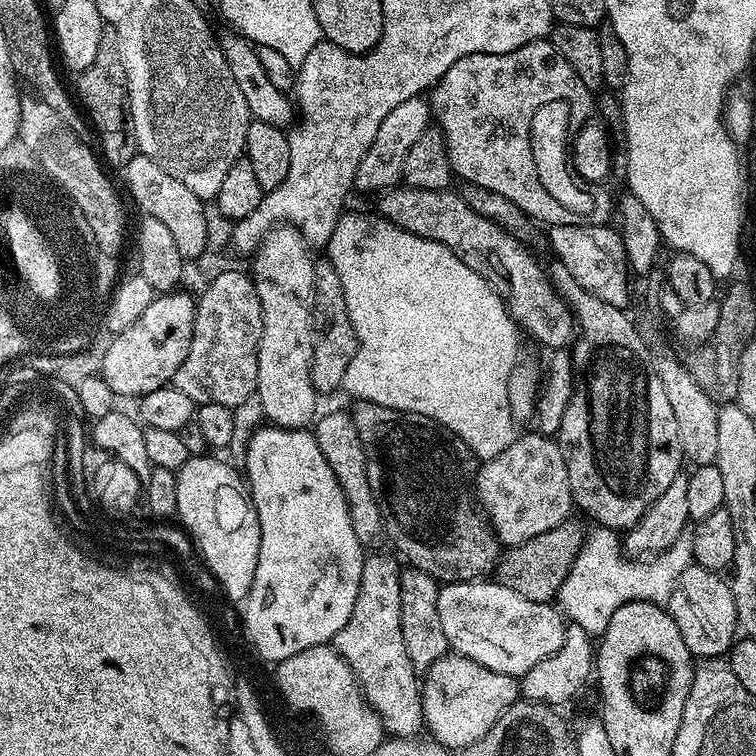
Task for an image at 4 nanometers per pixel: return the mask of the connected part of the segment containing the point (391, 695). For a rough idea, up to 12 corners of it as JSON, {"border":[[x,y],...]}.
{"border":[[364,562],[334,646],[392,738],[425,727],[401,565]]}

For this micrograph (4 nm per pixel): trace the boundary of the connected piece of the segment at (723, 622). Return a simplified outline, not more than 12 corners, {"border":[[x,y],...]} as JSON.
{"border":[[695,562],[666,607],[693,657],[737,639],[732,585]]}

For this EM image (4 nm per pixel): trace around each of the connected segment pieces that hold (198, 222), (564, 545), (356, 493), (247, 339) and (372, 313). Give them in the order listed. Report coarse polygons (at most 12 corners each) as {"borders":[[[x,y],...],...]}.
{"borders":[[[149,156],[123,168],[141,213],[163,222],[178,254],[208,248],[205,201]],[[566,519],[509,547],[495,579],[552,604],[586,528]],[[347,411],[324,413],[314,435],[342,486],[361,546],[383,541],[382,510]],[[228,268],[196,300],[171,387],[198,406],[254,395],[262,306]],[[345,211],[345,389],[481,461],[514,439],[520,352],[462,258]]]}

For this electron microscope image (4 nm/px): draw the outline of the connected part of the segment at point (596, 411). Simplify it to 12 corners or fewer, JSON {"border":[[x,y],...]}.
{"border":[[546,271],[579,328],[572,503],[627,530],[681,475],[633,317]]}

